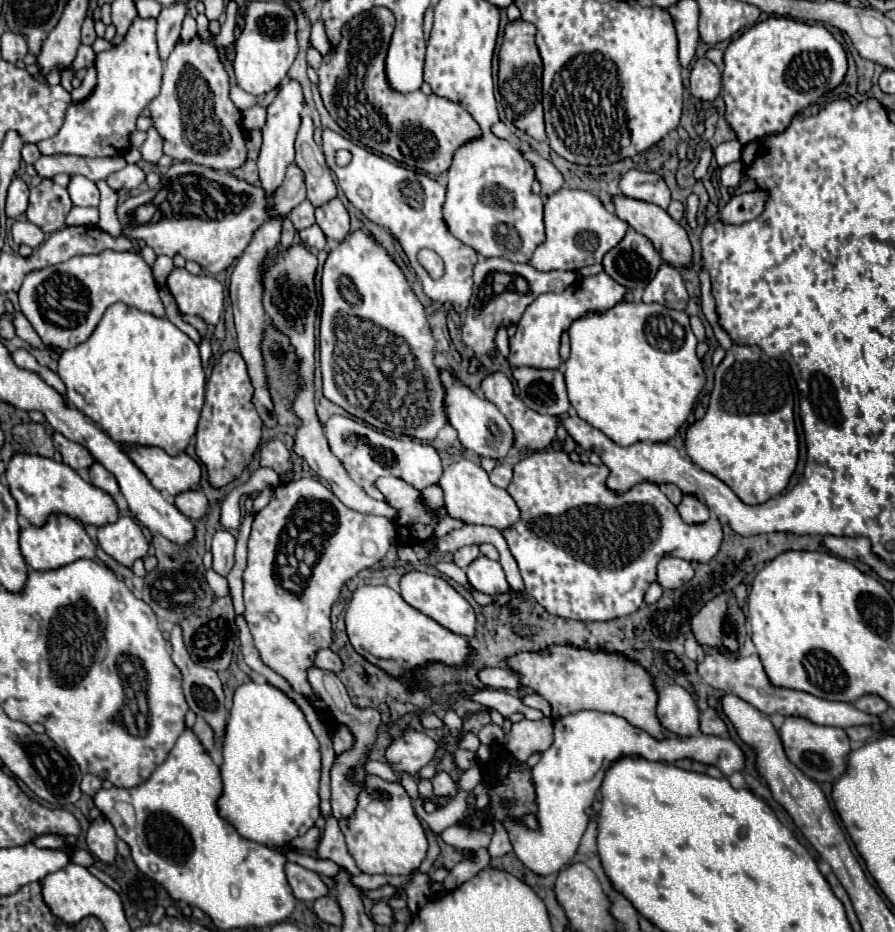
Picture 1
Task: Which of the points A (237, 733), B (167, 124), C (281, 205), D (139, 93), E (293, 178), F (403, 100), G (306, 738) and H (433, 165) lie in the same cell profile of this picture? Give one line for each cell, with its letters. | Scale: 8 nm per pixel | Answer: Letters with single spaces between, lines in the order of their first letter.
A G
B
C E
D
F H

